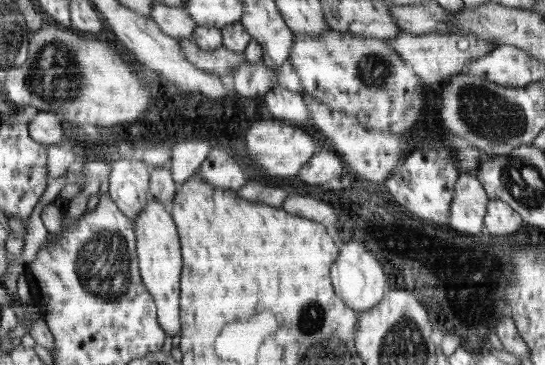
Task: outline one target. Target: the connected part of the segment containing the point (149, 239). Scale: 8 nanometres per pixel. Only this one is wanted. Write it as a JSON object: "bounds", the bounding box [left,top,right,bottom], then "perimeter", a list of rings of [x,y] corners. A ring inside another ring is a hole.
{"bounds":[135,197,183,337],"perimeter":[[[151,197],[148,206],[135,218],[137,228],[137,256],[140,256],[141,277],[151,296],[155,300],[160,328],[169,337],[180,334],[183,322],[180,320],[180,281],[181,281],[181,250],[179,236],[171,214],[163,201]]]}

